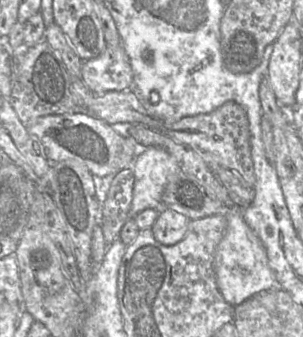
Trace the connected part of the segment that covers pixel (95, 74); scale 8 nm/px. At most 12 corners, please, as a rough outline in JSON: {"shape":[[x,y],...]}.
{"shape":[[122,43],[82,61],[95,95],[129,90],[133,71]]}

